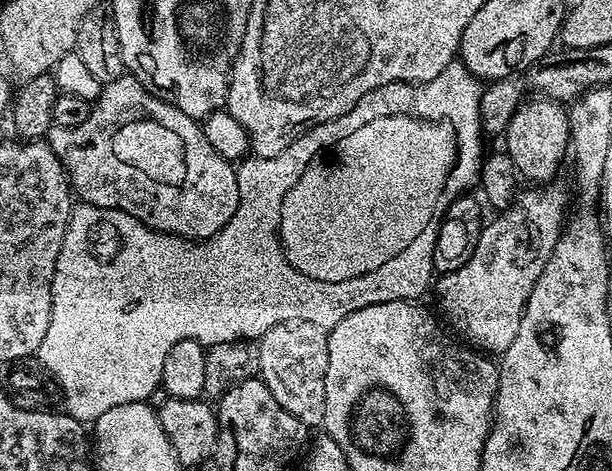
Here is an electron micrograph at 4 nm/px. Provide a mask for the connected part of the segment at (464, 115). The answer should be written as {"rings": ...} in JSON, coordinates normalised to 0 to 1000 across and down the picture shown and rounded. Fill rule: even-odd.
{"rings":[[[743,130],[730,138],[719,163],[706,163],[706,172],[688,180],[673,176],[636,176],[626,185],[608,189],[569,240],[562,240],[547,253],[538,253],[533,261],[515,261],[511,270],[493,280],[487,293],[464,316],[453,333],[425,338],[404,333],[387,348],[389,365],[389,433],[386,452],[366,478],[363,490],[355,490],[345,507],[319,512],[296,507],[292,499],[270,499],[266,490],[250,490],[242,478],[235,478],[222,461],[209,452],[188,446],[180,465],[183,480],[193,488],[193,507],[199,518],[186,541],[181,558],[165,558],[154,544],[147,527],[147,497],[154,480],[165,469],[170,456],[168,442],[154,439],[149,431],[129,429],[116,437],[114,467],[105,495],[105,512],[98,520],[98,537],[92,546],[92,580],[85,588],[82,620],[85,622],[85,682],[78,682],[78,707],[72,707],[72,724],[65,724],[59,747],[67,777],[74,781],[83,805],[95,815],[100,845],[108,845],[106,879],[119,890],[127,890],[136,902],[152,902],[176,868],[190,860],[209,860],[211,856],[235,856],[247,843],[245,837],[260,828],[265,809],[265,777],[268,758],[275,758],[275,741],[288,732],[288,724],[319,720],[332,737],[359,732],[373,724],[415,724],[420,722],[444,690],[458,690],[458,682],[510,682],[510,690],[523,690],[534,699],[547,694],[569,665],[582,665],[582,656],[595,656],[601,648],[614,648],[627,639],[647,639],[649,635],[681,637],[683,626],[696,618],[696,599],[711,590],[709,573],[709,522],[719,476],[712,469],[712,448],[722,439],[722,431],[735,431],[729,423],[712,423],[716,406],[722,397],[722,380],[735,346],[742,342],[742,308],[745,308],[745,282],[748,282],[748,312],[761,312],[761,359],[771,363],[788,359],[791,318],[788,321],[788,259],[784,257],[784,206],[788,204],[789,178],[776,163],[753,130]],[[654,329],[670,329],[670,372],[663,372],[663,342],[654,338]],[[690,333],[686,359],[680,338]]]}

